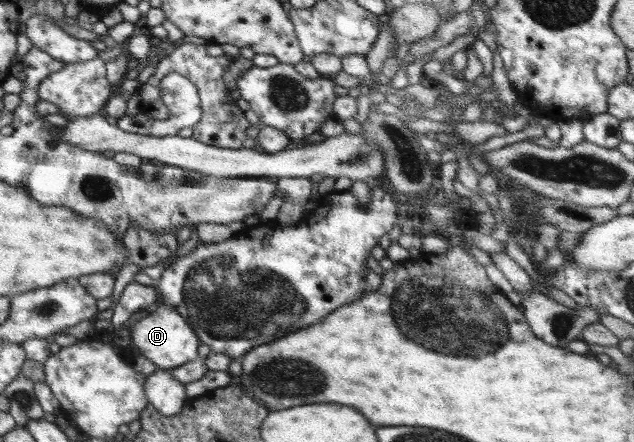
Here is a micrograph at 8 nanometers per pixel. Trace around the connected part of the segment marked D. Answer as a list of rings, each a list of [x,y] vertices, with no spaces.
[[[159,304],[158,309],[149,316],[131,325],[131,339],[138,352],[159,368],[171,370],[193,362],[198,357],[197,348],[201,344],[198,334],[178,309]]]

